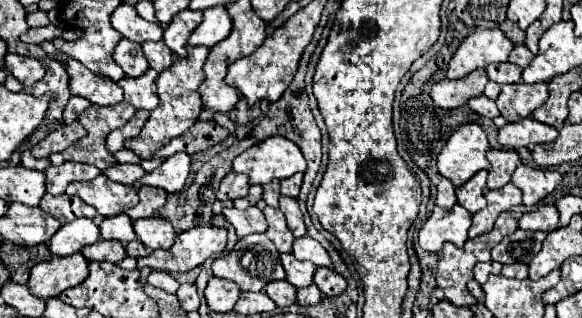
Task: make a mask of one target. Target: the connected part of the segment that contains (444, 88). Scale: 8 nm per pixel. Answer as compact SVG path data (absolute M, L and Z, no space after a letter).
M478 68L460 80L444 78L440 82L436 82L430 90L430 96L432 96L434 104L440 108L458 108L458 106L466 104L468 98L480 96L484 92L486 82L488 82L486 70Z

